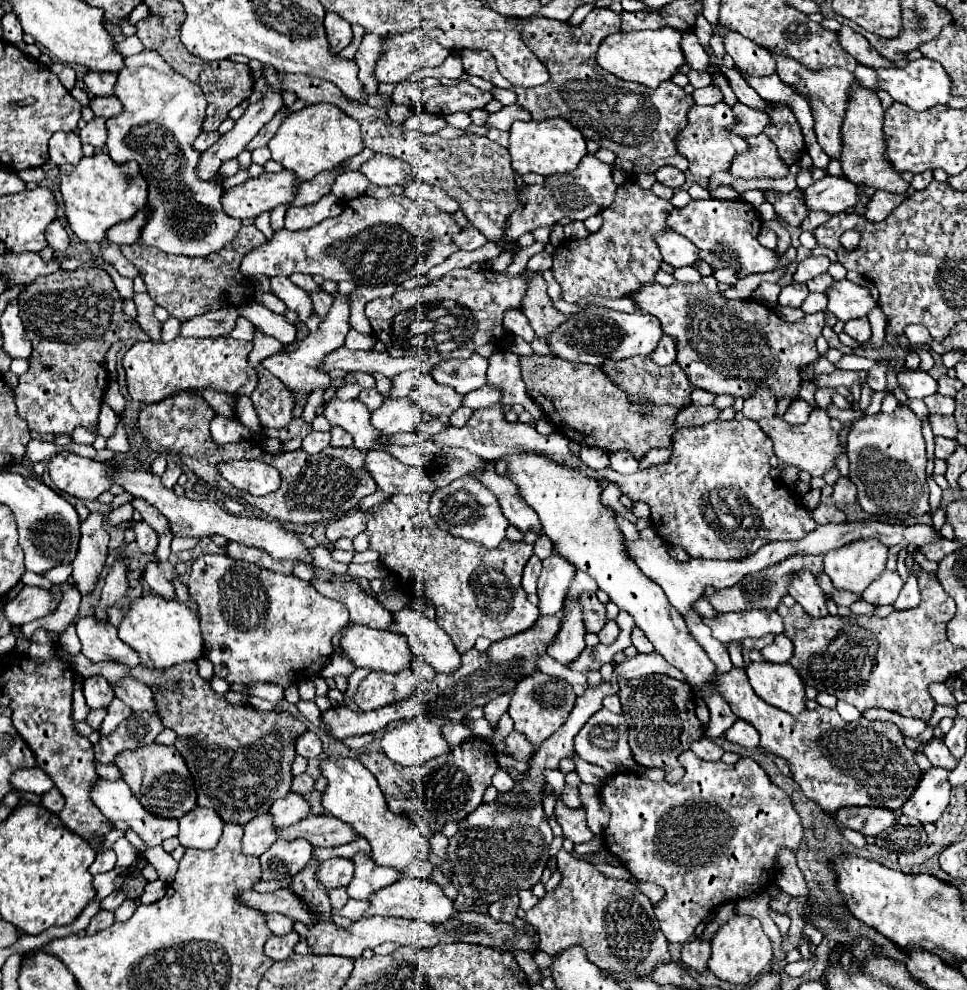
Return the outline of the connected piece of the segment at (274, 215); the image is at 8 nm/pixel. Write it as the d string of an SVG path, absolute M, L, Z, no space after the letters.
M275 207L271 211L271 227L273 227L273 231L281 231L285 227L285 223L283 223L285 211L287 211L287 207Z

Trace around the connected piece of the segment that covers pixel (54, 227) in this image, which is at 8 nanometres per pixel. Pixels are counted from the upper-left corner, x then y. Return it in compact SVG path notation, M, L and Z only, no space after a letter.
M57 219L51 223L51 227L47 227L45 235L47 235L49 247L53 247L57 253L63 253L69 247L69 235L67 235L65 227L61 225L61 221L57 221Z

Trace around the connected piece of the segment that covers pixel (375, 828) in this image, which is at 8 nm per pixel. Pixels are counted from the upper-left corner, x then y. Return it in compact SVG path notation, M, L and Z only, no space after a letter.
M329 755L321 761L319 773L327 779L327 787L323 793L323 809L325 813L349 823L361 837L371 843L371 857L377 865L393 867L397 871L405 871L411 863L423 861L429 857L429 841L423 839L419 829L411 825L405 817L395 815L387 809L385 797L379 789L377 779L355 759L347 759L341 755Z

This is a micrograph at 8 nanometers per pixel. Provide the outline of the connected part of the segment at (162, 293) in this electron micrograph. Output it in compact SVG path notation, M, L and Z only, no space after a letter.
M241 227L239 235L235 237L235 243L227 245L223 251L213 253L209 257L181 257L181 255L167 255L163 251L157 251L153 247L143 245L121 245L121 253L139 269L141 279L147 285L147 293L151 299L165 307L171 317L177 317L179 321L189 321L193 317L205 315L211 311L213 301L223 301L231 307L241 307L253 301L251 291L253 281L249 275L243 277L239 271L243 255L247 251L253 251L255 247L261 247L267 241L267 237L257 227Z

